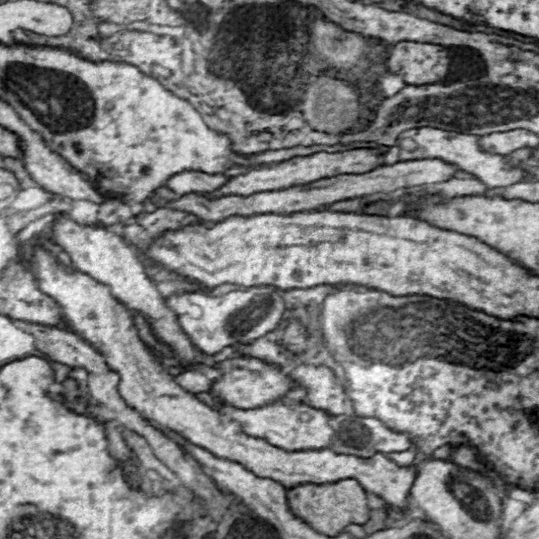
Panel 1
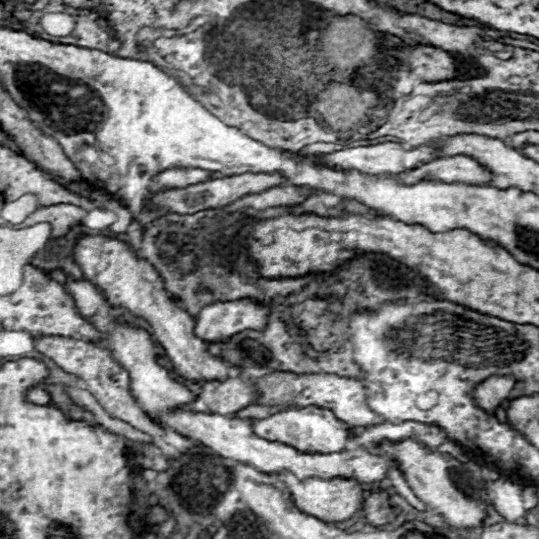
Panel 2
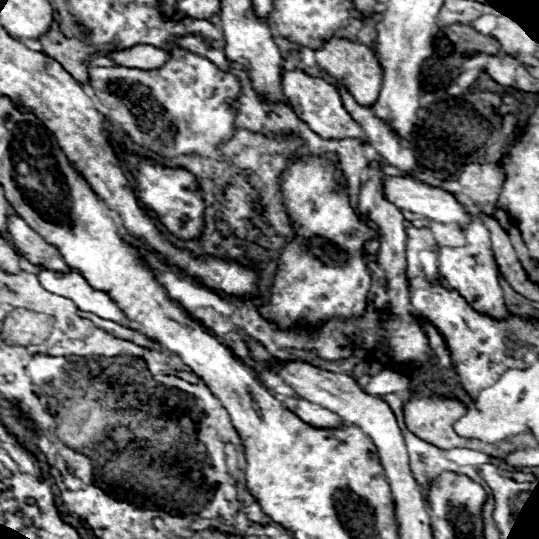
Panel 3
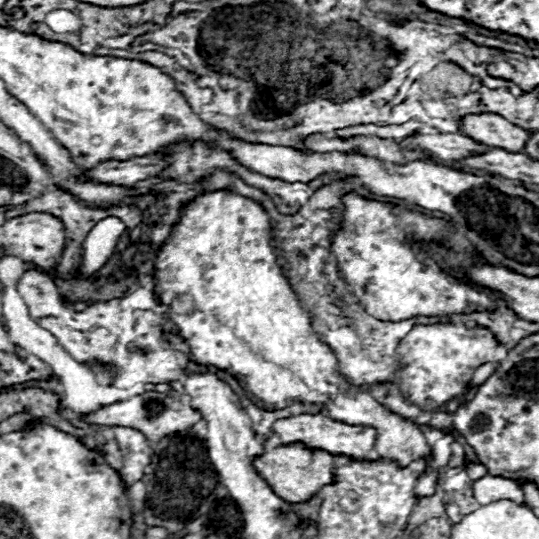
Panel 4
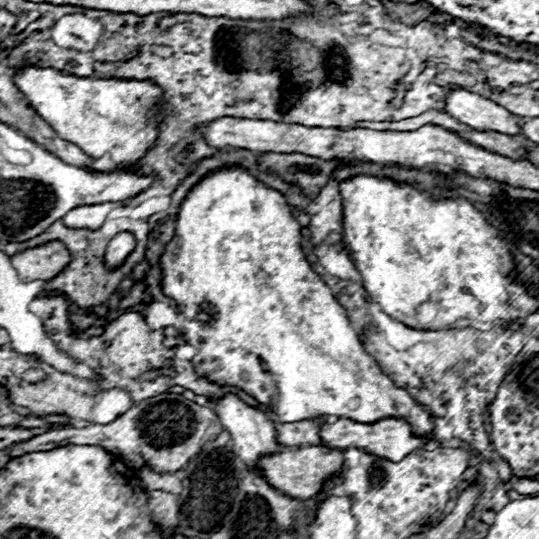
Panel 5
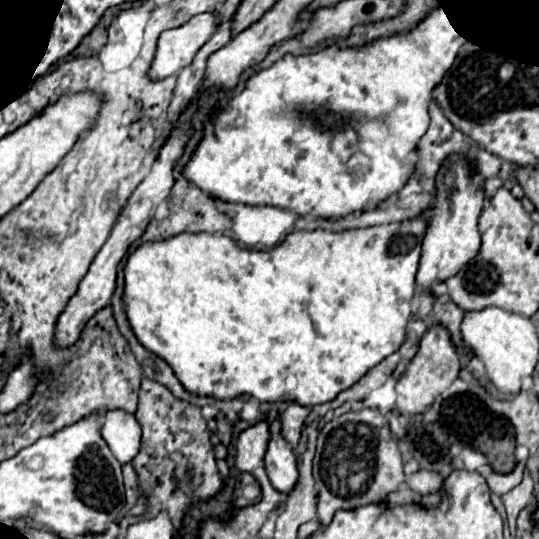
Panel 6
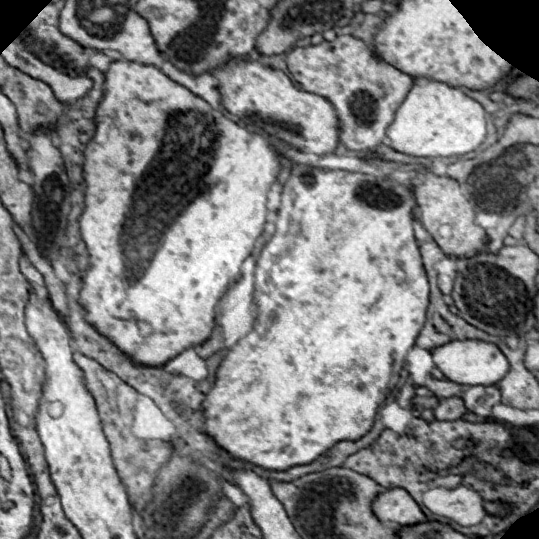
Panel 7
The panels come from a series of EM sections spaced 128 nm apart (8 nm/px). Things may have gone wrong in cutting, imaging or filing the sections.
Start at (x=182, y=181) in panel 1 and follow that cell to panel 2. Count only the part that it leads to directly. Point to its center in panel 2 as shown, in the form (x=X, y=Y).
(x=176, y=178)

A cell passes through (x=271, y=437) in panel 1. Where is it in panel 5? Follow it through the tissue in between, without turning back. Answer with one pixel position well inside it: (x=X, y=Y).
(x=392, y=438)

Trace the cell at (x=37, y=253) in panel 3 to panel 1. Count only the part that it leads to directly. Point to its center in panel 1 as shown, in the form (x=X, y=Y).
(x=405, y=175)

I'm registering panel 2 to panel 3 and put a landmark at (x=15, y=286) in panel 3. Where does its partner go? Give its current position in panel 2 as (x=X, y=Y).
(x=476, y=120)

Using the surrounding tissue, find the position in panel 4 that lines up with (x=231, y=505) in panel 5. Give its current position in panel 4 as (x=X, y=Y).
(x=198, y=495)

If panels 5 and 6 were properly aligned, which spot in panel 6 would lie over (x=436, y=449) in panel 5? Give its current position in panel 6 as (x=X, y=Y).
(x=488, y=215)

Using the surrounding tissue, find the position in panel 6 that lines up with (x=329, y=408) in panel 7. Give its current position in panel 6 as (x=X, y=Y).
(x=187, y=348)

